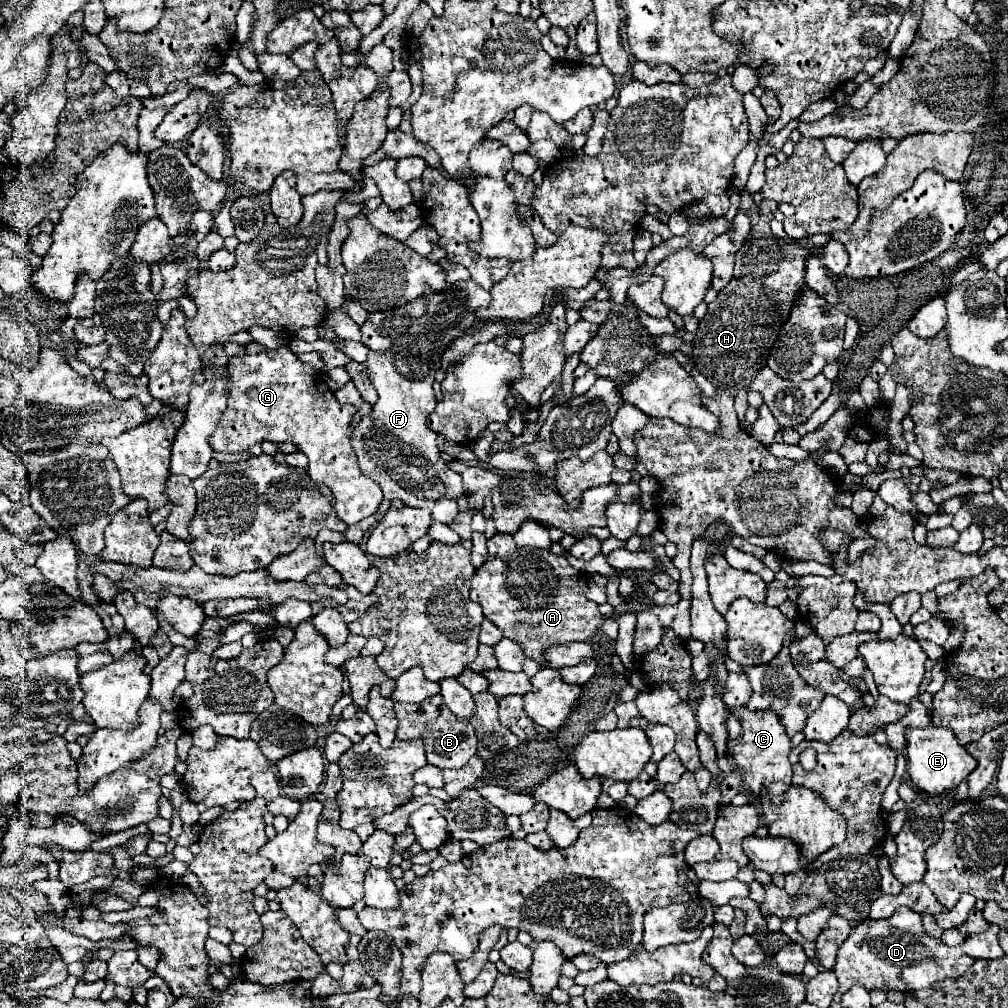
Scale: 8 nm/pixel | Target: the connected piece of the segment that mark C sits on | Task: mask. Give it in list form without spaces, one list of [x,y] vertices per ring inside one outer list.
[[[745,706],[739,708],[727,708],[731,716],[739,718],[743,736],[741,738],[729,738],[727,750],[733,756],[737,768],[741,770],[743,784],[751,794],[759,794],[761,788],[767,790],[769,798],[779,804],[783,800],[783,792],[787,790],[787,784],[791,784],[791,738],[783,728],[781,718],[773,710],[749,710]]]

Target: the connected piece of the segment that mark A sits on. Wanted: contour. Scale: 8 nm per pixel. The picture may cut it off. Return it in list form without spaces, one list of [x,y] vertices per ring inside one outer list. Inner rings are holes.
[[[497,532],[487,540],[487,548],[489,558],[471,580],[471,600],[483,608],[483,616],[493,622],[503,636],[521,646],[525,658],[545,666],[543,652],[549,646],[569,640],[585,642],[597,636],[605,618],[599,612],[599,604],[587,598],[587,574],[573,570],[563,556],[555,556],[549,550],[519,548],[511,534]]]

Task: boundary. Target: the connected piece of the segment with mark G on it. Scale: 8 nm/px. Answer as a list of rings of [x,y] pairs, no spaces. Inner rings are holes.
[[[257,342],[249,344],[249,354],[243,358],[231,358],[231,366],[235,372],[231,376],[231,396],[229,406],[223,412],[215,432],[209,436],[209,445],[213,452],[245,452],[251,444],[261,444],[265,440],[279,442],[293,442],[299,451],[308,458],[307,473],[315,482],[323,482],[333,490],[335,496],[335,512],[345,524],[357,524],[359,520],[375,514],[379,504],[383,502],[383,494],[379,492],[379,484],[369,476],[363,476],[355,450],[351,446],[351,416],[353,410],[349,404],[339,404],[333,392],[327,388],[325,376],[311,368],[311,364],[301,362],[289,346],[281,346],[277,350],[269,350]],[[323,412],[327,412],[327,430],[323,428]]]

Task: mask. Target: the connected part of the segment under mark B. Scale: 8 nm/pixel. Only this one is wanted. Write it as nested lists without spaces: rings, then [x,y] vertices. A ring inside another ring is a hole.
[[[431,696],[431,700],[423,700],[419,704],[395,702],[395,716],[399,720],[397,738],[421,738],[425,742],[427,762],[437,768],[461,768],[467,764],[471,756],[477,754],[477,736],[469,722],[461,722],[449,706],[443,702],[443,696]]]

